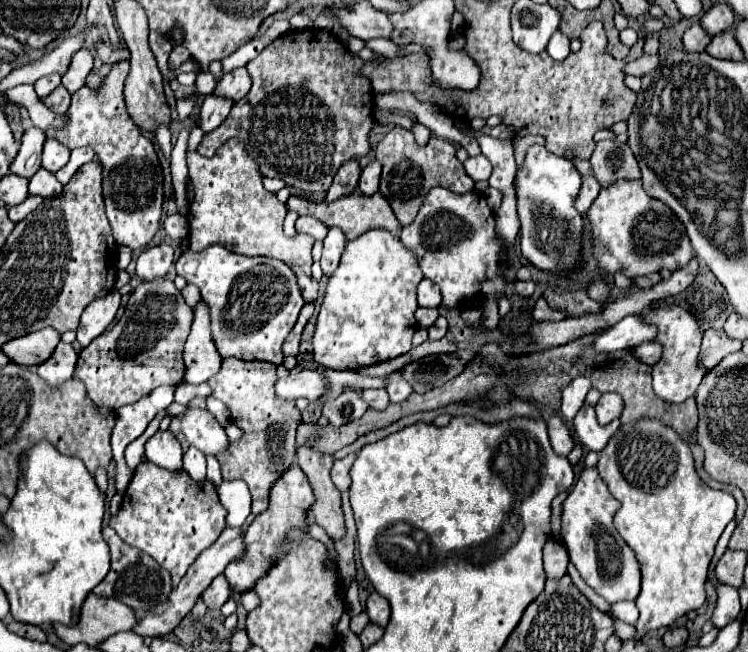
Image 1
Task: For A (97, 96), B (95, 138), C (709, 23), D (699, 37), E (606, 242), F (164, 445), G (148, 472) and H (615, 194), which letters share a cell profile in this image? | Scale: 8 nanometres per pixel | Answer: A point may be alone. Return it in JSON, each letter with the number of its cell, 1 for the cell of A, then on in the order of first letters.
{"A":1,"B":1,"C":2,"D":3,"E":4,"F":5,"G":6,"H":4}

